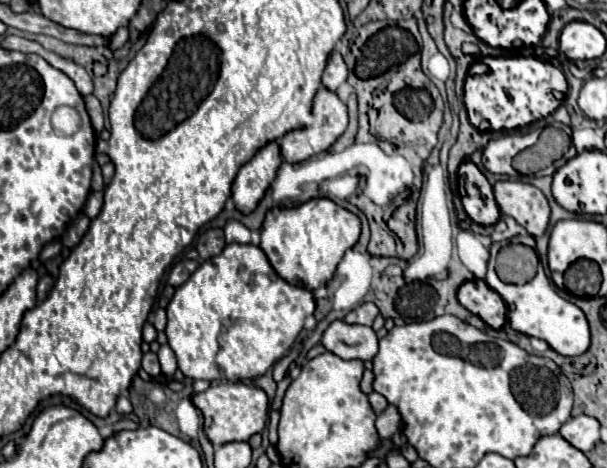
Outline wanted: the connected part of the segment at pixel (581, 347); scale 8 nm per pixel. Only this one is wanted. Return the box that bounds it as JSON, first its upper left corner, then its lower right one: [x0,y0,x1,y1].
[486,244,590,356]

